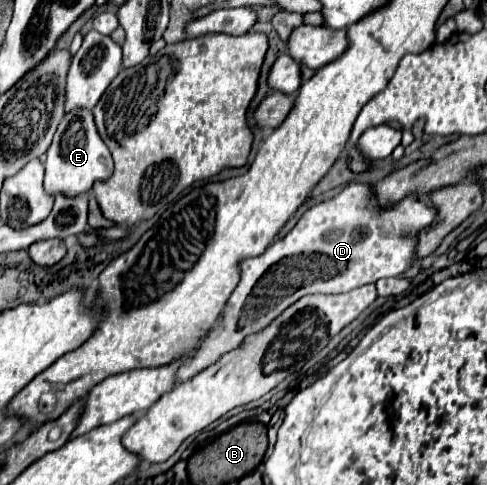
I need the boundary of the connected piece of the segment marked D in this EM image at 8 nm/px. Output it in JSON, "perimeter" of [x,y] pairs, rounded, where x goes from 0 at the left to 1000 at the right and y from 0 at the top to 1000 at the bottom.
{"perimeter":[[[717,379],[692,404],[634,429],[606,462],[606,470],[581,495],[556,503],[540,528],[499,532],[491,540],[495,577],[458,635],[454,664],[437,676],[437,685],[429,685],[429,693],[413,705],[413,713],[396,726],[396,734],[388,734],[380,751],[372,751],[372,759],[359,771],[359,792],[376,792],[400,779],[409,767],[425,763],[429,755],[437,755],[458,730],[491,718],[507,693],[548,676],[573,647],[581,647],[581,639],[589,639],[598,627],[606,627],[614,614],[630,606],[700,606],[733,590],[766,586],[782,573],[828,565],[852,540],[856,478],[877,470],[889,445],[893,433],[877,421],[877,408],[856,412],[844,404],[836,404],[836,412],[823,412],[823,421],[811,421],[799,433],[782,433],[770,421],[770,404],[762,400],[762,388],[749,379]]]}

